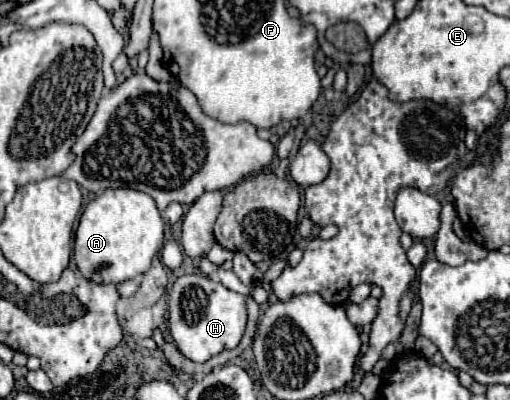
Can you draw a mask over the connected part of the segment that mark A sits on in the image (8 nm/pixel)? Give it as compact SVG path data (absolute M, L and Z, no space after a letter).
M110 188L88 202L80 218L80 226L76 230L74 258L84 278L92 282L100 282L100 284L110 284L110 282L118 284L138 274L144 274L150 268L154 254L162 248L162 238L164 238L164 220L154 200L148 194L142 194L140 190L132 190L132 188Z

